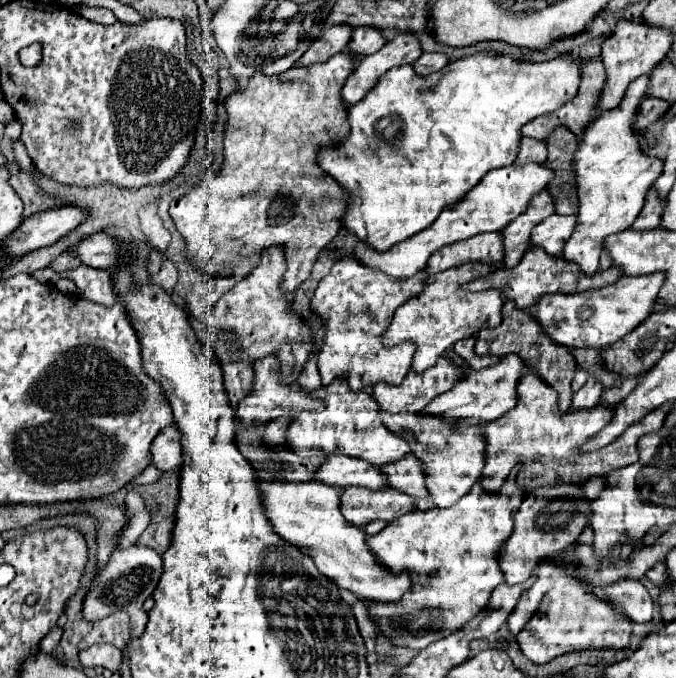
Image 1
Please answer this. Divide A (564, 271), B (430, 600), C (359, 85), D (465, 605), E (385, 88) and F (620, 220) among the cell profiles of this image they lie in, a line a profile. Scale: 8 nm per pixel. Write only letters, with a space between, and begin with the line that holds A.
A
B D
C
E
F

